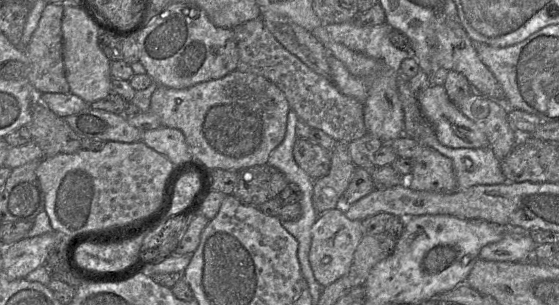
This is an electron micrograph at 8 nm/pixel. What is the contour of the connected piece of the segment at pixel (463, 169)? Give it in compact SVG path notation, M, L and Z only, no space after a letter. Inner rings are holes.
M434 130L426 138L418 138L417 141L452 160L459 189L506 182L501 161L496 158L489 146L476 149L447 147L438 141Z

